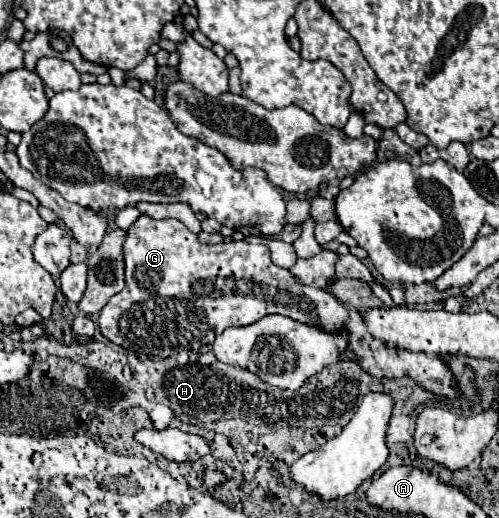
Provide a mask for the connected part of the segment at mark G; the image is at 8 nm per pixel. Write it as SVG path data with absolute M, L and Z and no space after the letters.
M139 216L135 224L127 230L123 242L123 260L125 260L125 288L115 294L99 314L99 330L101 334L117 346L133 350L137 354L169 358L175 356L181 348L199 350L205 344L211 344L215 336L219 336L229 326L247 326L257 322L269 314L289 316L297 322L305 322L311 326L321 326L321 330L349 330L349 350L355 362L369 374L377 378L403 378L409 376L427 392L433 392L445 400L457 400L459 392L455 386L455 374L437 354L421 354L411 350L389 350L385 342L377 342L377 338L369 338L365 330L365 322L361 322L361 314L341 304L331 292L303 286L295 282L293 274L285 268L279 268L271 262L271 252L267 244L261 242L221 242L217 246L201 244L197 234L189 232L179 220L153 220L149 216Z

